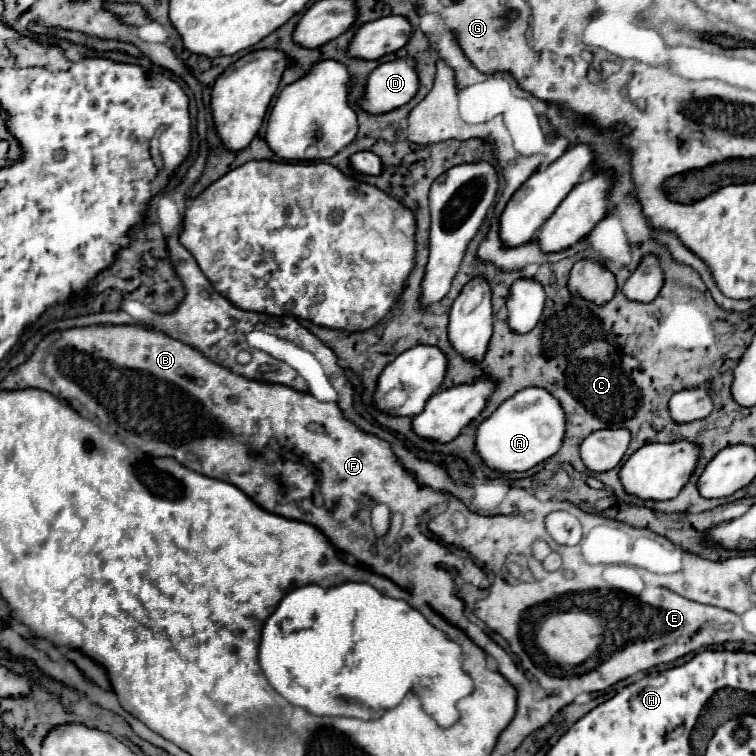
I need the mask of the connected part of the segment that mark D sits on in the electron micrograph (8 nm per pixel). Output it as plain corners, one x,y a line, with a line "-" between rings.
397,58
377,66
367,80
365,98
359,102
369,114
385,114
407,104
419,90
413,58

